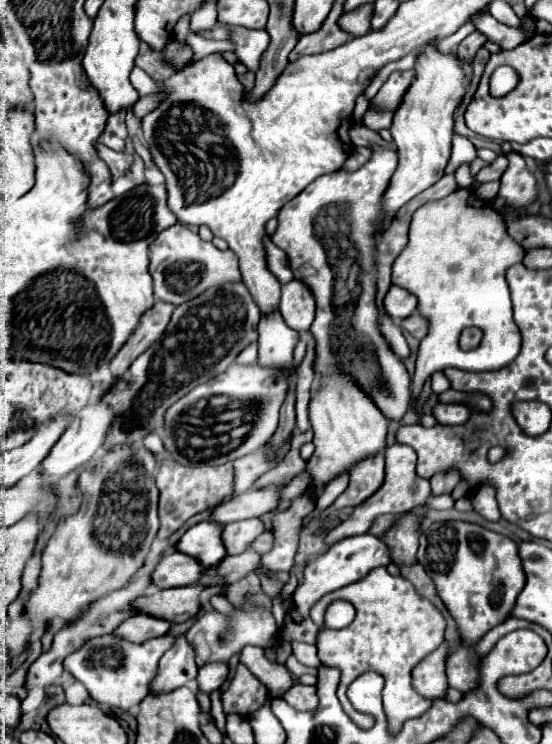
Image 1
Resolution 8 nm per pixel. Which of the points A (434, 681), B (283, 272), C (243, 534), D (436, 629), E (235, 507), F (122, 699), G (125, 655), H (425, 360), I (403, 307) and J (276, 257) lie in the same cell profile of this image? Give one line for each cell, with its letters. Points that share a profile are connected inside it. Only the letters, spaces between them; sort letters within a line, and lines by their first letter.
A
B J
C
D
E
F G
H
I

